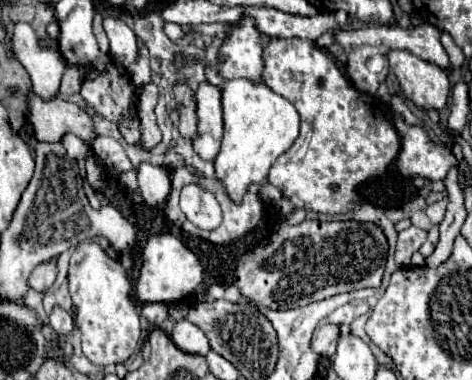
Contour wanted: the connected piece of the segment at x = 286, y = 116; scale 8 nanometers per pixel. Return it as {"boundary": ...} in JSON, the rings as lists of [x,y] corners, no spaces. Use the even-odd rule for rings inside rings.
{"boundary":[[[208,65],[205,66],[205,75],[207,81],[217,85],[223,93],[221,105],[225,133],[221,149],[213,161],[215,175],[223,183],[231,201],[241,205],[249,185],[265,183],[277,157],[289,151],[299,137],[299,113],[285,97],[269,91],[269,87],[263,83],[251,83],[247,79],[223,79]]]}

